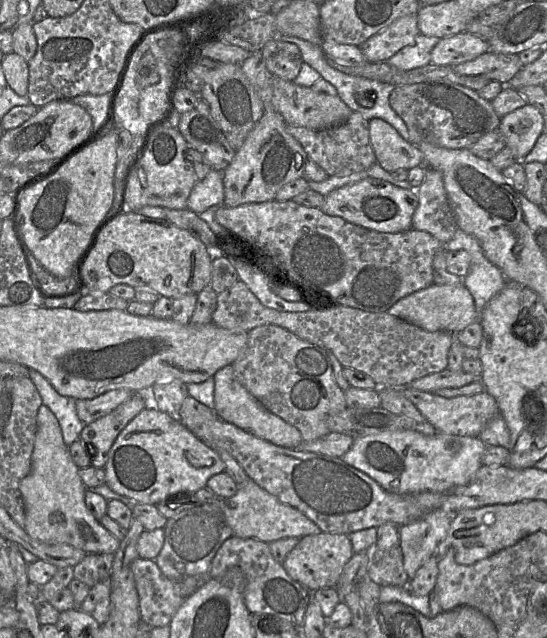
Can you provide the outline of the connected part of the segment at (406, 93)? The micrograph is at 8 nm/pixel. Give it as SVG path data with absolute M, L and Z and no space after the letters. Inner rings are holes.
M449 80L397 86L389 96L389 103L416 140L447 149L469 149L483 135L499 128L500 118L490 101Z

